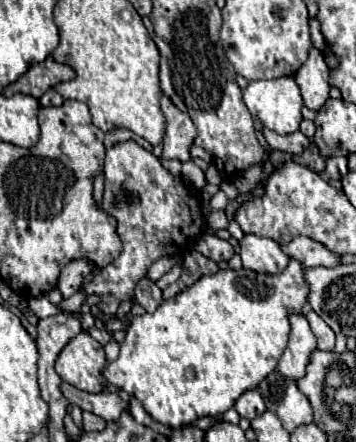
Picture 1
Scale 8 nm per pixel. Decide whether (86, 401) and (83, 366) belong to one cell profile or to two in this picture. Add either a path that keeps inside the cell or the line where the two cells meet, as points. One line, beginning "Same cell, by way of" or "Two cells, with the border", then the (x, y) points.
Two cells, with the border (63, 382), (70, 383), (70, 385), (74, 385), (80, 391), (87, 391), (88, 393), (96, 394), (104, 391)

